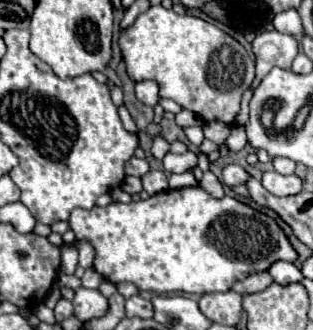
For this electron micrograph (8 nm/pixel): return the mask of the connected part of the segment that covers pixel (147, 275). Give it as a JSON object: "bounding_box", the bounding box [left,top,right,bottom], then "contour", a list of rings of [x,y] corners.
{"bounding_box":[71,187,297,293],"contour":[[[185,187],[185,189],[175,189],[175,191],[163,191],[159,195],[153,195],[149,199],[141,199],[141,201],[131,201],[131,203],[111,203],[109,207],[93,207],[91,211],[87,209],[73,209],[71,211],[71,229],[75,231],[77,239],[87,239],[93,243],[95,251],[97,251],[97,257],[95,257],[95,263],[93,263],[93,269],[99,271],[105,279],[109,279],[111,283],[121,283],[121,281],[129,281],[133,283],[139,291],[153,291],[153,293],[171,293],[171,291],[181,291],[181,293],[215,293],[215,291],[229,291],[231,285],[235,281],[241,281],[245,279],[247,275],[253,275],[253,273],[259,273],[259,271],[267,271],[275,261],[289,261],[289,263],[295,263],[297,261],[297,251],[291,247],[287,235],[283,233],[283,229],[277,225],[275,219],[271,219],[269,215],[261,213],[261,211],[255,211],[253,207],[233,199],[233,197],[223,197],[223,199],[215,199],[213,195],[209,195],[205,189],[201,187]]]}

